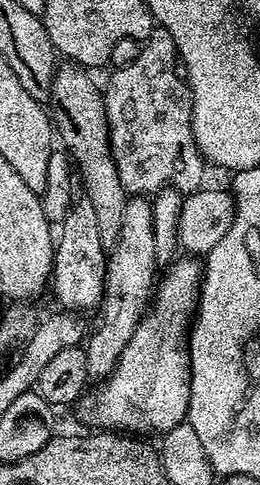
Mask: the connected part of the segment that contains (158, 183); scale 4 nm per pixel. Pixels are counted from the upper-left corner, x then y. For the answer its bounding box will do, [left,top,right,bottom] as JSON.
[102,25,206,197]

